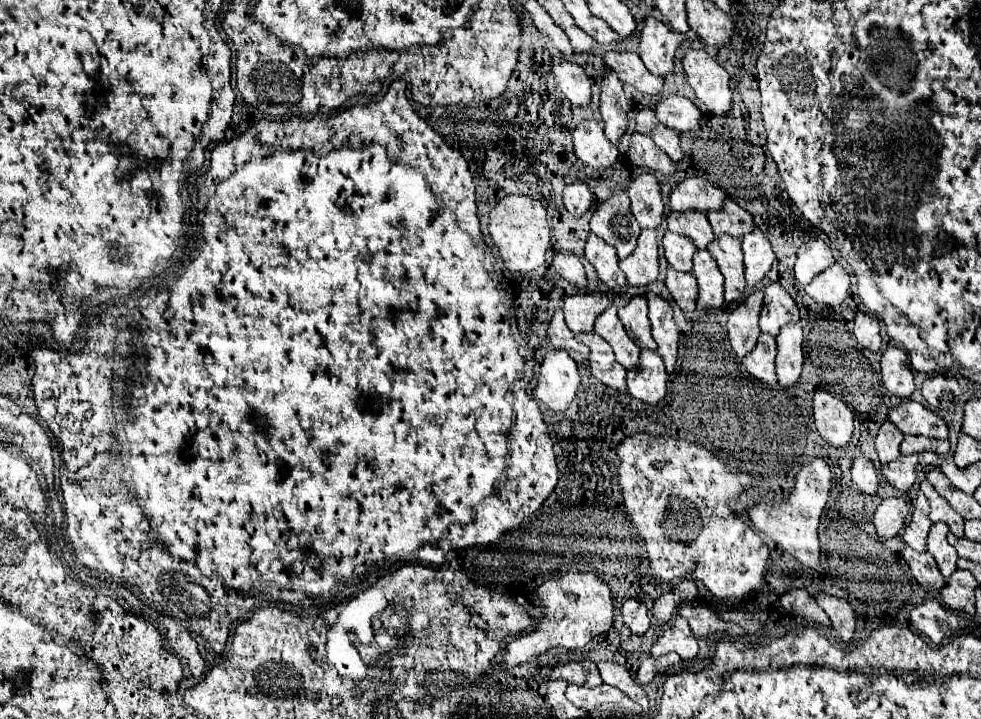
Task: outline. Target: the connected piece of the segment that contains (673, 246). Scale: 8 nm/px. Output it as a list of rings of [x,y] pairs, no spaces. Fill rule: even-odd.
[[[666,231],[662,243],[664,243],[664,257],[666,257],[668,265],[676,271],[690,273],[692,271],[692,257],[698,251],[696,245],[692,245],[692,241],[688,241],[688,237],[680,237],[672,231]]]

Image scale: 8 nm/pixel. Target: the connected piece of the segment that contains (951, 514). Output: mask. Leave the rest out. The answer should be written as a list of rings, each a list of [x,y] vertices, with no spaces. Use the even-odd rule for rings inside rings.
[[[926,479],[920,483],[920,491],[926,495],[926,499],[930,503],[930,519],[932,519],[932,523],[944,521],[956,537],[964,537],[964,519],[948,505],[948,501]]]

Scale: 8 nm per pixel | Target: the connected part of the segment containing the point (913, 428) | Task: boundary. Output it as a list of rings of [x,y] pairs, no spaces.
[[[902,401],[898,407],[894,407],[888,415],[888,421],[892,421],[904,435],[926,435],[934,439],[948,439],[946,423],[934,411],[914,401]]]

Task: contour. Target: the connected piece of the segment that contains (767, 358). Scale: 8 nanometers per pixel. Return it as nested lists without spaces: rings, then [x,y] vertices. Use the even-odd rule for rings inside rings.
[[[762,333],[756,349],[748,357],[742,359],[742,365],[756,381],[772,387],[772,385],[776,385],[774,359],[776,359],[776,339]]]

